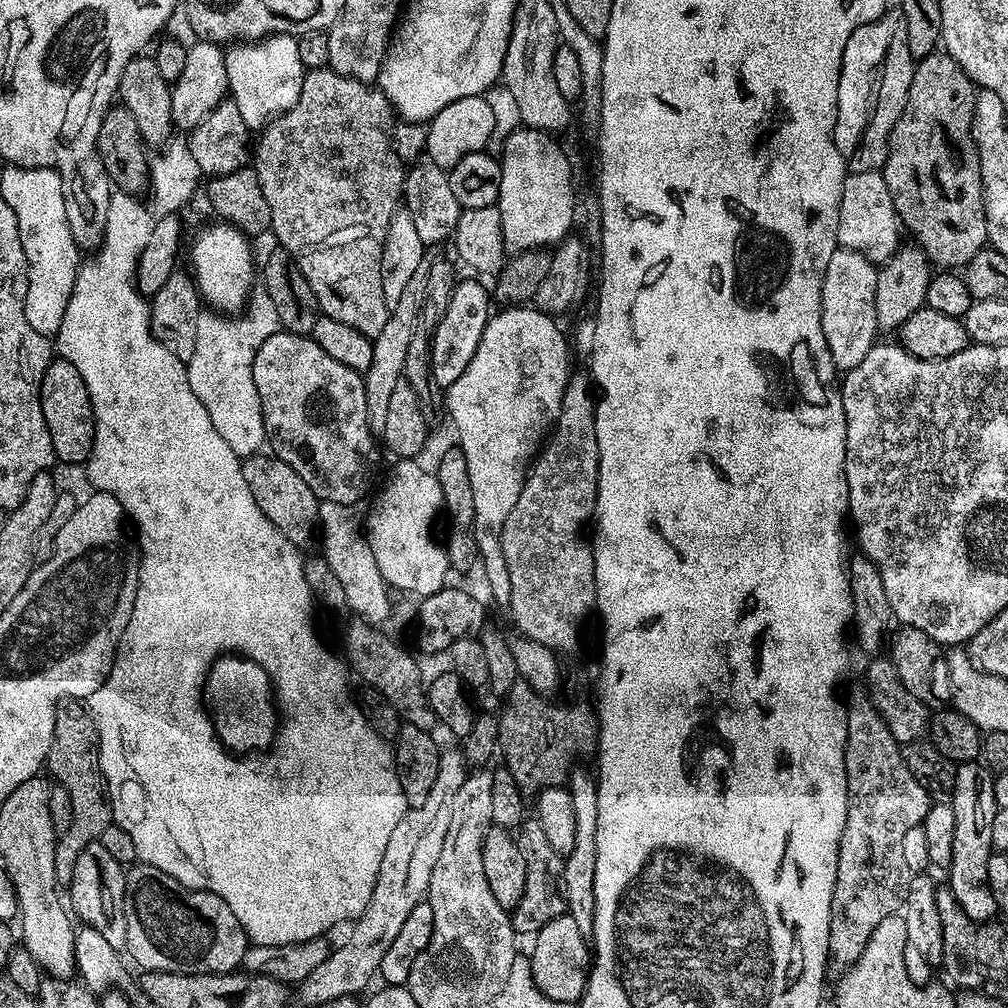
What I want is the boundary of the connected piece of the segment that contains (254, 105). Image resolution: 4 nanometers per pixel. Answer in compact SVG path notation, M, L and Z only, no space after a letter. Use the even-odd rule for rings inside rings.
M266 36L255 42L233 43L225 51L224 61L228 74L230 99L238 106L249 130L263 129L267 121L275 120L298 102L298 96L302 94L302 82L306 75L306 69L299 60L298 44L295 36Z

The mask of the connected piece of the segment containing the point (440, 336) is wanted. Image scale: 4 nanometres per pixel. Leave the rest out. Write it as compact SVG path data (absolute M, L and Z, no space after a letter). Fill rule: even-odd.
M461 279L456 285L454 294L450 294L450 302L443 316L432 332L432 383L437 389L447 390L458 377L470 366L470 358L474 358L474 350L478 350L478 342L482 342L482 330L486 330L490 309L490 292L476 280Z

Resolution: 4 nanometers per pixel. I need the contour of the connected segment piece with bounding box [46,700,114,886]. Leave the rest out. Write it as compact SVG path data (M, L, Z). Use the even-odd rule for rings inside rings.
M63 700L56 708L54 718L54 738L50 742L50 754L48 755L47 771L52 771L55 783L65 788L70 794L70 806L72 807L72 821L70 830L59 835L56 841L56 853L54 854L54 870L57 871L57 882L60 886L68 886L72 883L74 874L74 862L78 862L78 854L86 850L86 846L97 843L106 830L114 821L112 819L112 805L106 795L105 785L100 775L100 743L98 742L98 730L94 726L94 718L88 713L87 707L78 700Z

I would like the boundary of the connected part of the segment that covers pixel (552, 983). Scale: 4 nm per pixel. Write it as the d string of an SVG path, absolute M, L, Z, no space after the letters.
M571 914L554 918L546 922L540 932L535 933L534 940L536 945L530 951L530 963L536 985L542 994L546 994L546 998L575 1005L584 996L590 967L590 944L582 930L578 930L578 922Z

